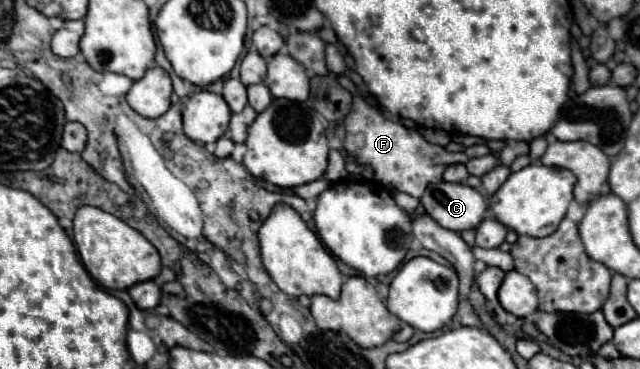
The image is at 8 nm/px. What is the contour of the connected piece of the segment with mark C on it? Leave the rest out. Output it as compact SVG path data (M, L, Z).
M447 181L431 183L421 197L421 205L441 227L457 233L475 229L487 211L487 199L477 189Z

